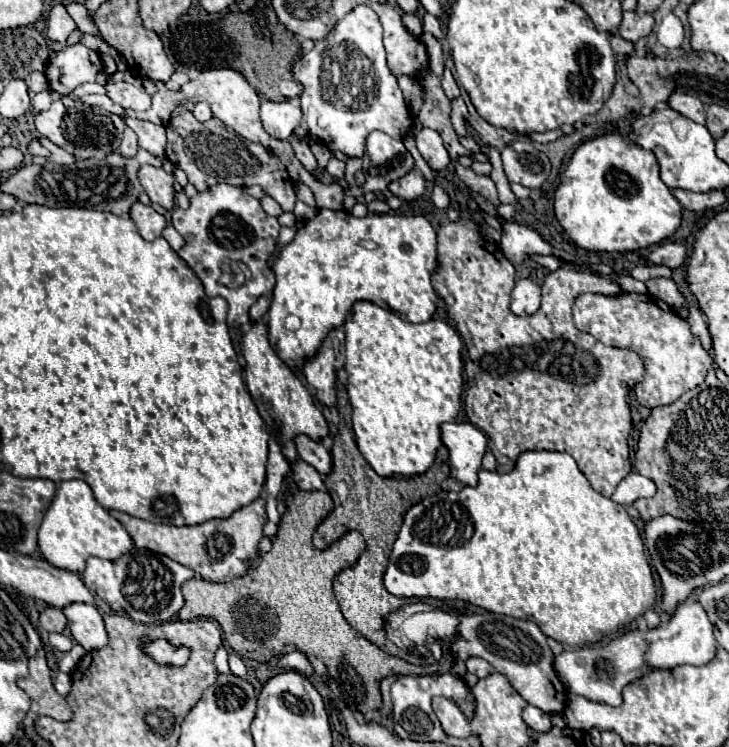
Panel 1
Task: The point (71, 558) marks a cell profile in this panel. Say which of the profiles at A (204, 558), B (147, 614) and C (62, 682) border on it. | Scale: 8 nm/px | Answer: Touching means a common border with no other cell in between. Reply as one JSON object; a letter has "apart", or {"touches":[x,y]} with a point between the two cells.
{"A":{"touches":[122,527]},"B":{"touches":[105,559]},"C":"apart"}

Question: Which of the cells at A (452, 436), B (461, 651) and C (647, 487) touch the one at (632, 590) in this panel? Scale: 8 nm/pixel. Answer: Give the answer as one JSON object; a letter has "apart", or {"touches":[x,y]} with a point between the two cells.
{"A":{"touches":[477,479]},"B":{"touches":[522,619]},"C":{"touches":[616,502]}}

